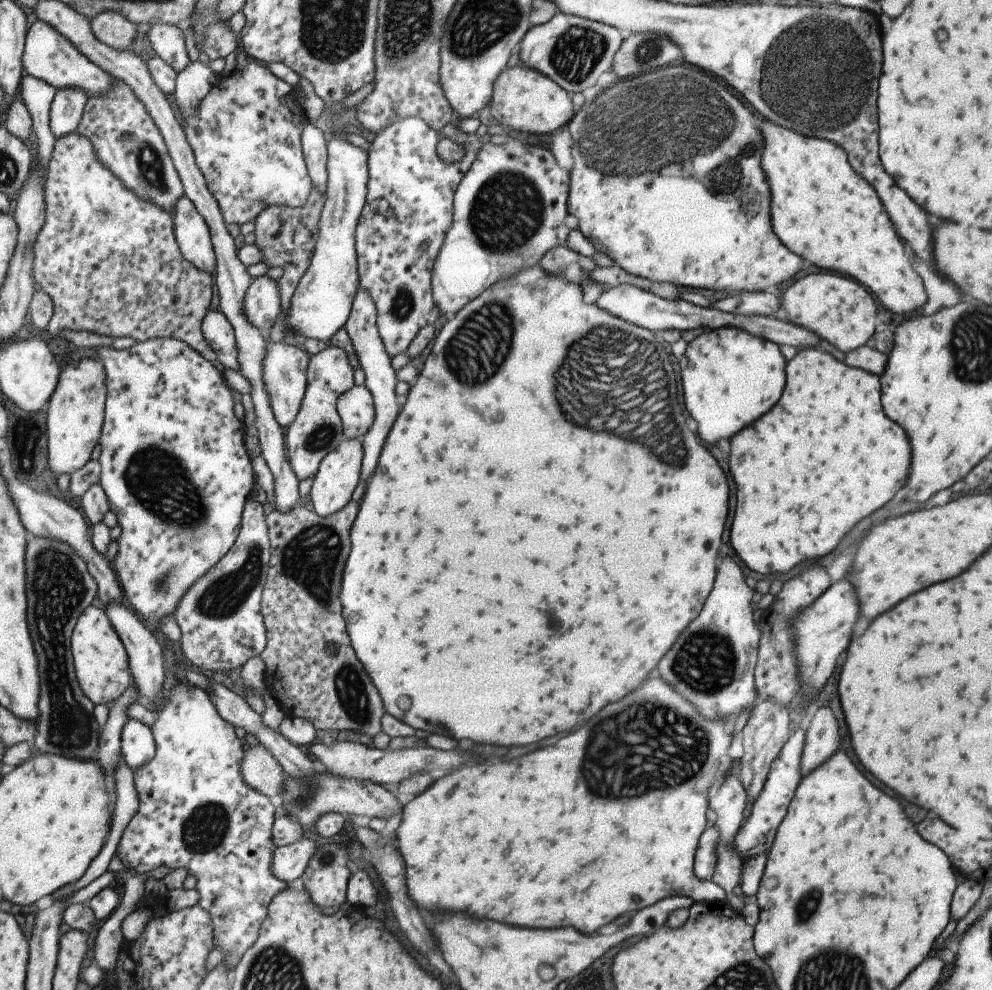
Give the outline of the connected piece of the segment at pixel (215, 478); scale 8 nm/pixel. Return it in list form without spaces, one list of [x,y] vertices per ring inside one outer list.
[[[152,338],[145,342],[138,342],[125,350],[115,350],[109,346],[92,346],[91,348],[97,350],[97,359],[102,362],[106,372],[103,424],[98,440],[100,450],[98,460],[101,466],[99,485],[107,498],[109,511],[115,514],[116,524],[121,528],[121,534],[116,538],[117,554],[110,564],[123,590],[124,603],[142,622],[147,622],[149,626],[152,626],[153,629],[150,631],[152,633],[165,616],[173,615],[187,588],[195,580],[199,580],[211,566],[215,566],[237,538],[239,524],[241,524],[241,510],[243,510],[245,500],[251,496],[254,479],[251,459],[247,456],[247,450],[243,445],[245,426],[243,421],[235,416],[233,410],[233,402],[237,399],[237,395],[231,393],[225,386],[218,365],[201,358],[195,350],[183,344],[183,341],[179,342],[172,338]]]

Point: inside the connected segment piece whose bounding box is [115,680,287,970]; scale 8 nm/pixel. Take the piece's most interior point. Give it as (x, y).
(195, 812)

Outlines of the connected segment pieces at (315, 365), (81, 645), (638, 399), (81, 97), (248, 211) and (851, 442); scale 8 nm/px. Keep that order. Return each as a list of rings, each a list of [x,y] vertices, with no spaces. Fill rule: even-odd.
[[[327,345],[325,350],[310,355],[305,376],[305,390],[300,409],[297,411],[297,416],[295,416],[293,424],[289,424],[283,430],[286,458],[297,480],[305,480],[305,478],[313,477],[321,459],[328,452],[335,450],[341,442],[345,442],[340,416],[337,414],[336,400],[342,392],[349,390],[353,386],[353,371],[349,360],[347,360],[345,352],[341,348],[335,348],[335,346]]]
[[[92,603],[78,616],[70,634],[69,648],[77,686],[94,705],[109,706],[132,682],[125,649],[98,604]]]
[[[537,264],[529,266],[529,268],[521,268],[511,278],[495,282],[480,292],[475,300],[465,304],[453,318],[471,318],[471,324],[453,320],[453,324],[445,324],[445,328],[440,330],[429,355],[423,362],[423,368],[417,373],[415,384],[409,387],[403,408],[396,416],[385,438],[375,470],[373,470],[364,488],[356,517],[353,519],[349,531],[350,551],[341,577],[339,600],[341,600],[342,616],[345,620],[345,630],[347,630],[351,648],[354,650],[357,660],[363,665],[365,674],[369,676],[373,688],[377,690],[384,710],[387,714],[391,714],[415,730],[421,729],[433,734],[444,734],[453,740],[471,740],[475,744],[485,742],[485,744],[497,744],[497,746],[525,746],[531,742],[539,742],[543,736],[555,736],[561,732],[569,732],[575,724],[597,714],[605,704],[621,700],[627,692],[635,690],[647,678],[647,674],[655,668],[655,664],[663,658],[663,654],[671,648],[671,644],[683,632],[683,628],[701,612],[701,606],[711,592],[713,576],[716,572],[715,560],[717,560],[719,546],[721,546],[723,522],[727,520],[727,500],[729,500],[727,492],[729,492],[729,488],[727,488],[725,476],[719,470],[713,456],[701,444],[695,442],[695,434],[689,432],[689,428],[685,426],[683,410],[681,410],[679,398],[677,398],[677,384],[675,384],[671,362],[669,362],[665,350],[655,342],[653,333],[634,324],[627,324],[627,322],[611,316],[609,312],[601,310],[599,306],[595,306],[593,303],[583,302],[582,290],[579,284],[567,282],[561,276],[551,276],[551,274],[541,272],[541,268]],[[485,342],[489,342],[489,348],[483,350]],[[481,368],[485,370],[485,374],[483,374],[483,380],[477,380],[477,374]],[[477,536],[493,536],[493,542],[477,542]],[[509,728],[511,728],[513,738],[517,738],[519,742],[509,742]]]
[[[63,88],[54,92],[48,125],[56,139],[76,130],[86,100],[87,94],[81,92],[81,88]]]
[[[250,59],[243,68],[235,68],[229,75],[217,79],[197,104],[197,112],[189,118],[178,117],[195,164],[225,224],[251,222],[267,206],[297,208],[305,204],[312,182],[303,162],[300,134],[307,120],[294,94],[295,89],[275,77],[264,63]]]
[[[804,348],[798,349],[795,356],[785,363],[785,376],[787,376],[787,384],[775,408],[771,408],[771,412],[767,412],[763,420],[757,420],[753,430],[747,428],[739,432],[735,440],[731,440],[731,456],[729,456],[729,474],[735,482],[735,496],[737,496],[733,518],[731,518],[730,545],[749,570],[763,574],[766,579],[771,579],[777,574],[785,574],[805,562],[813,562],[827,556],[861,518],[869,516],[873,510],[883,506],[889,498],[893,498],[893,494],[903,486],[909,466],[909,444],[905,432],[895,422],[891,422],[885,416],[883,408],[879,406],[879,378],[876,374],[863,372],[859,368],[849,368],[843,362],[837,362],[824,350]]]

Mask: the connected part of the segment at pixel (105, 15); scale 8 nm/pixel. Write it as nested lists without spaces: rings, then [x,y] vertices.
[[[115,11],[99,12],[88,20],[95,38],[116,51],[127,51],[132,47],[139,26],[125,20]]]

